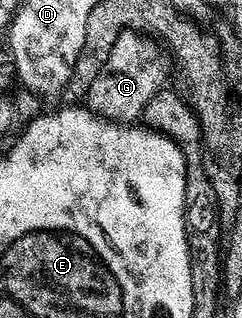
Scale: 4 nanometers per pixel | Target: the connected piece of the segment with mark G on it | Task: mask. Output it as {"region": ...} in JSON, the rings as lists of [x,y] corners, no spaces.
{"region":[[[124,31],[115,41],[103,69],[91,81],[91,89],[83,97],[84,106],[110,123],[132,124],[145,114],[147,101],[160,94],[169,79],[171,59],[156,38],[140,31]]]}

